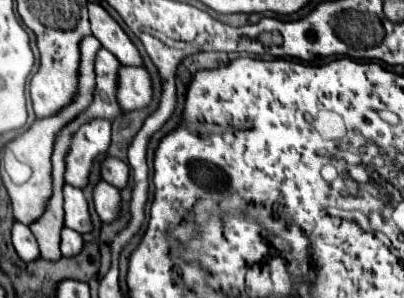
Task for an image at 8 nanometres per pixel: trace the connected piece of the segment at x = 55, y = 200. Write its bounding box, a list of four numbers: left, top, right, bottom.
[30,137,68,261]

